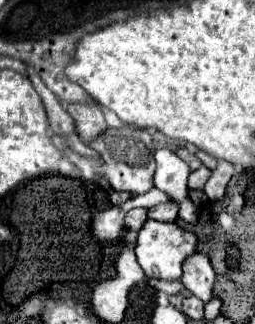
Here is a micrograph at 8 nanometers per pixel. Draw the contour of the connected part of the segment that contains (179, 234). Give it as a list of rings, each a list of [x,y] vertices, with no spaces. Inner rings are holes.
[[[147,219],[145,225],[139,229],[135,254],[147,277],[179,279],[181,277],[181,263],[185,261],[185,257],[195,253],[195,245],[197,245],[195,233],[181,229],[177,223],[159,223],[159,221]]]

